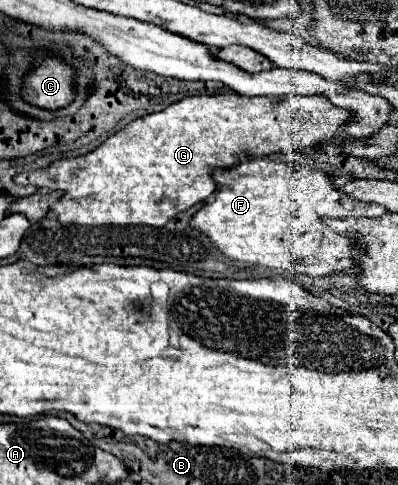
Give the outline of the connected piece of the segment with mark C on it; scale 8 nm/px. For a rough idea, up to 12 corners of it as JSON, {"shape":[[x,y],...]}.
{"shape":[[50,59],[24,77],[22,97],[54,111],[72,101],[74,69]]}

